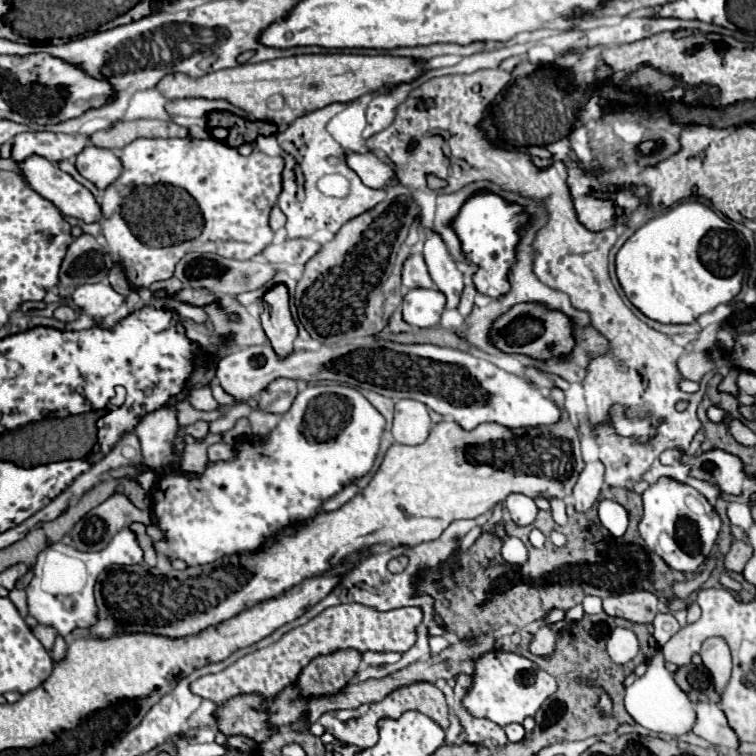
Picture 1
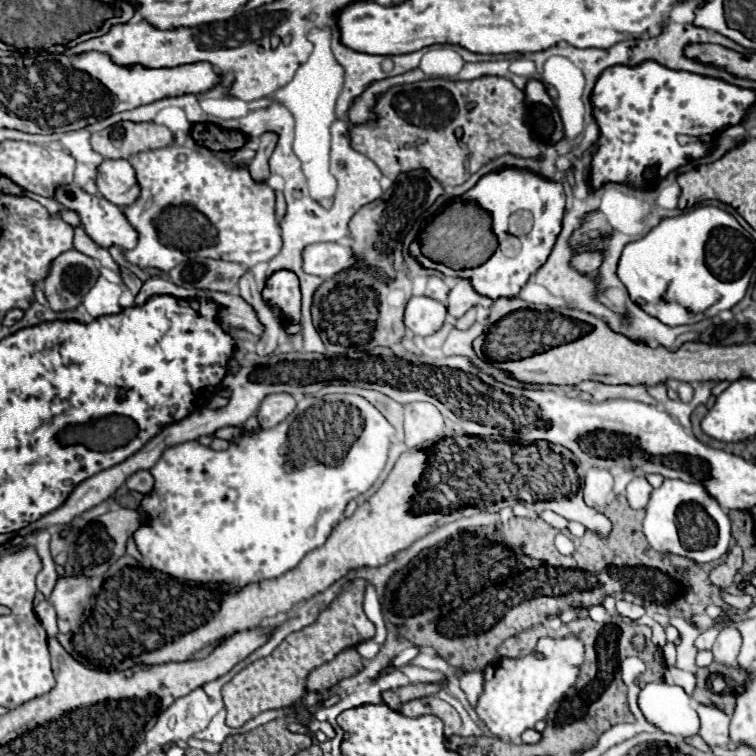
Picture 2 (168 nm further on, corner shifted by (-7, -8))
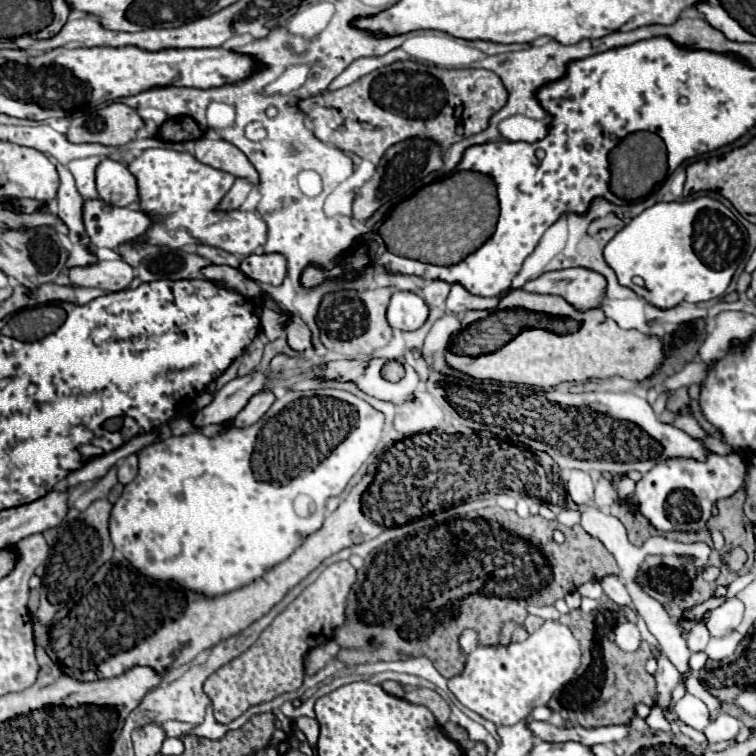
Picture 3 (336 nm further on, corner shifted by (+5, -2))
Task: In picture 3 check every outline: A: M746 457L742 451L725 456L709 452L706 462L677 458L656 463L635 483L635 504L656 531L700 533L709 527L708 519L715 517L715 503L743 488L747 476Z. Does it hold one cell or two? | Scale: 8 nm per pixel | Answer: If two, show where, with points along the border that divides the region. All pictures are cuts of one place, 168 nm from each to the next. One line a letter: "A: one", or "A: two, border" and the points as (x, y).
A: one

